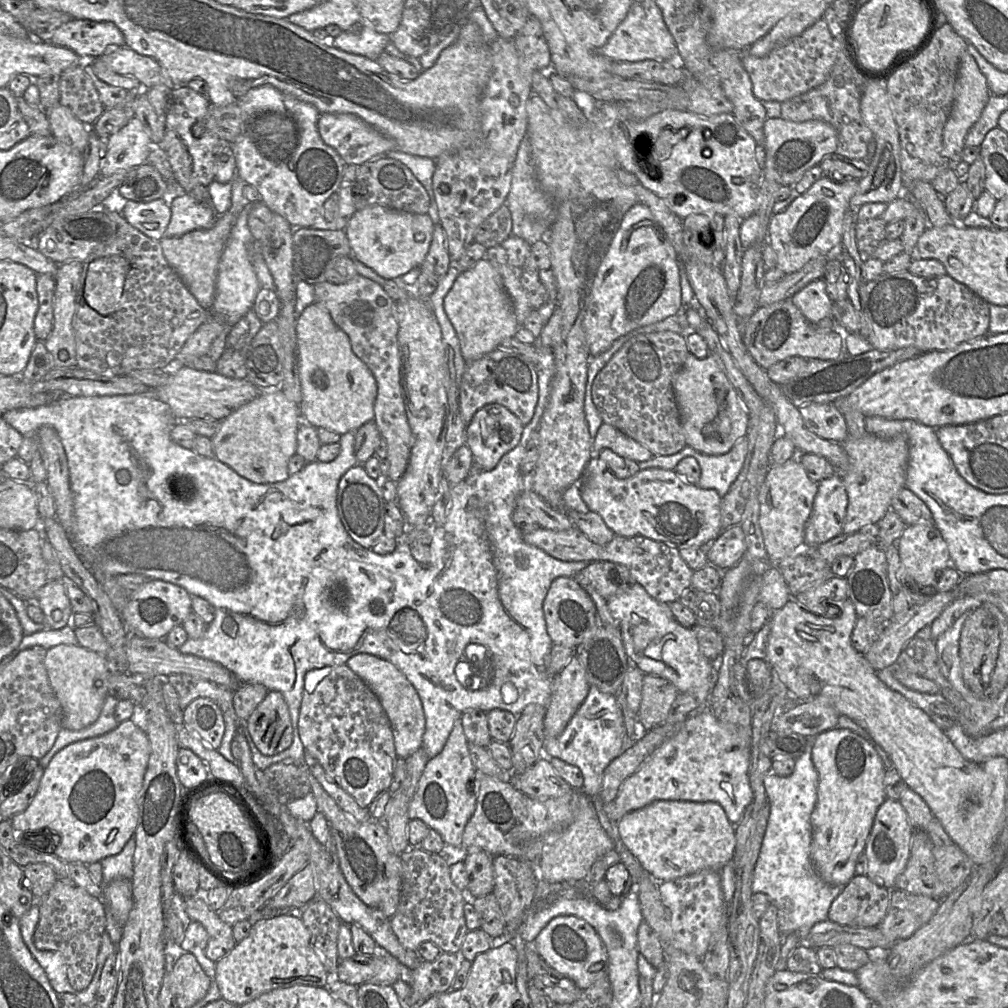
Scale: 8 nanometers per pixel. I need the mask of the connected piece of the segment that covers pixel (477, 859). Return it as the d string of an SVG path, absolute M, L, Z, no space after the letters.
M468 849L464 866L468 875L467 892L473 898L492 893L494 887L493 856L481 849Z

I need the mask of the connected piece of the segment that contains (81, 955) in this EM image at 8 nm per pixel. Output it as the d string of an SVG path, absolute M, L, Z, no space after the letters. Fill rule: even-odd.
M59 878L37 903L40 916L33 935L35 947L39 950L60 952L65 960L71 987L76 991L86 989L96 970L102 935L106 928L105 904L102 898L91 896L84 889Z

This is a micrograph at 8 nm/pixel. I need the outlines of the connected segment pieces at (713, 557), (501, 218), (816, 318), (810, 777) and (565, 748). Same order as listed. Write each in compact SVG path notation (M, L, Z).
M741 525L723 530L706 548L710 565L724 572L735 566L745 552L745 536Z
M504 203L492 213L476 230L474 242L486 248L496 246L511 235L512 217Z
M823 279L814 280L807 284L791 297L791 301L812 324L832 317L833 302L826 293L826 284Z
M815 737L806 738L806 750L795 760L795 768L790 776L780 777L769 773L764 778L770 814L751 885L752 893L766 894L778 908L781 934L795 930L801 935L802 943L816 923L828 919L832 902L844 888L825 882L811 862L810 819L817 802L818 773L811 759Z
M591 686L585 701L573 715L565 730L556 738L545 738L543 754L547 758L558 758L578 767L583 775L583 793L590 798L597 798L601 808L604 804L599 798L604 771L622 752L631 746L625 745L625 723L617 697L604 693Z

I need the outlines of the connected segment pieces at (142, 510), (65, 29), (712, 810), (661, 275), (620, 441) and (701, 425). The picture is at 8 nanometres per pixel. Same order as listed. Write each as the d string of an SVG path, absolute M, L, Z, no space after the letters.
M537 340L534 343L538 354L536 373L538 381L538 402L535 413L529 424L524 426L520 442L511 451L506 453L498 462L497 466L490 471L483 471L473 484L465 481L451 485L450 493L452 498L451 510L445 524L436 527L433 531L433 540L430 546L431 562L428 566L422 566L411 554L410 546L402 538L397 539L396 549L386 555L379 555L372 549L367 549L355 542L346 531L337 509L337 491L340 479L353 466L358 464L354 452L355 432L347 432L341 435L338 456L330 462L315 460L287 480L277 483L257 484L240 476L231 467L222 463L217 458L207 458L197 454L192 449L184 448L174 443L170 432L178 421L172 415L169 406L160 401L153 392L133 395L114 396L60 396L47 405L34 408L20 408L9 410L3 414L5 421L20 432L24 437L36 437L42 426L52 426L58 433L63 444L70 473L70 486L74 498L75 521L73 523L70 540L80 558L92 570L99 570L107 576L118 576L127 573L141 574L149 579L159 579L179 585L186 589L189 594L199 596L209 601L215 609L215 618L208 624L203 637L199 639L188 638L178 648L182 653L195 655L204 659L214 661L230 670L241 683L254 682L264 685L269 691L280 692L289 709L292 728L293 742L283 752L266 756L262 754L253 742L245 724L242 722L242 732L251 749L254 764L261 770L269 766L284 763L305 763L305 747L299 734L299 716L302 699L304 695L304 679L307 672L312 669L326 666L346 664L348 659L359 653L372 654L393 663L400 669L417 690L423 704L426 718L426 729L423 736L422 747L431 759L437 756L444 748L451 731L458 719L468 709L482 709L493 705L511 704L517 700L519 690L513 684L493 684L489 680L490 670L500 670L499 660L507 660L507 656L518 655L526 658L526 665L534 663L540 666L543 662L545 675L548 677L549 696L552 694L554 677L549 674L550 653L554 643L547 633L546 622L543 613L543 602L550 588L551 583L558 577L573 577L579 571L587 567L587 561L561 561L540 548L532 546L523 540L522 532L515 526L512 520L512 513L517 508L518 496L528 489L528 478L520 472L520 463L525 455L526 445L532 432L540 424L541 417L548 403L551 381L555 373L555 363L552 349L540 345Z
M71 19L51 31L32 35L42 42L74 51L84 62L98 58L110 48L125 46L120 29L112 22Z
M655 801L623 816L616 830L624 846L658 882L703 870L720 871L732 859L736 846L735 827L714 802Z
M637 203L624 214L588 286L582 326L589 354L597 356L618 338L683 309L677 254L650 209Z
M605 423L601 425L593 441L592 457L598 457L603 449L610 449L619 456L634 460L637 463L650 460L654 456L649 449L639 442Z
M688 352L684 364L673 379L673 390L687 446L704 454L721 455L747 434L748 413L711 354L698 359Z

